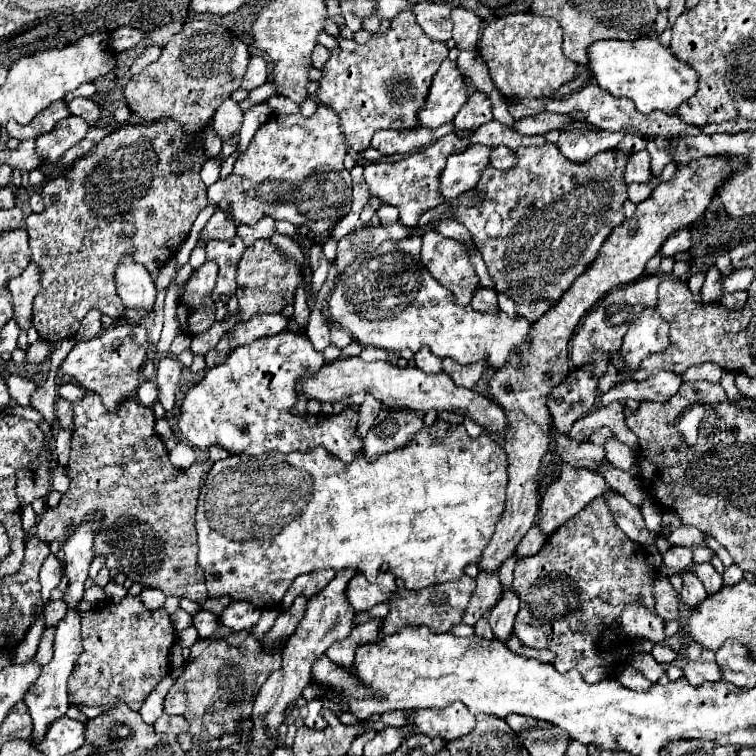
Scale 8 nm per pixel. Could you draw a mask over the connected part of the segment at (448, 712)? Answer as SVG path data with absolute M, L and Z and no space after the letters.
M453 702L443 710L415 710L415 714L407 718L405 726L411 730L411 734L439 736L443 740L447 738L449 742L469 734L469 730L475 726L475 716L471 716L461 702Z

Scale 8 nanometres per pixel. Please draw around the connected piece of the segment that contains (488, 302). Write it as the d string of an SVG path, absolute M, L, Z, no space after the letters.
M481 288L475 292L473 296L473 302L471 306L479 312L497 312L499 306L497 306L497 292L495 290L487 290L487 288Z

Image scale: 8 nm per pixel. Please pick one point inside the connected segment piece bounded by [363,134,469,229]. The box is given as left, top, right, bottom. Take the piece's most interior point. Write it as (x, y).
(411, 184)

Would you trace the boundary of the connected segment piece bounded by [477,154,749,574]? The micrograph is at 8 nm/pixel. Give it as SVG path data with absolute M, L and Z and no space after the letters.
M703 156L685 166L679 166L669 182L661 182L653 194L637 204L637 212L633 218L625 220L613 234L605 240L599 250L595 262L573 282L573 286L553 304L535 324L531 324L533 332L529 334L529 348L525 352L513 352L507 358L507 364L489 378L487 398L499 402L505 412L505 452L509 456L509 488L507 488L507 510L505 518L497 524L489 546L483 550L479 560L479 572L497 572L501 564L513 556L519 540L527 534L527 530L535 524L537 516L537 470L543 454L549 450L551 438L551 414L547 408L547 394L563 382L569 374L568 344L575 326L579 324L583 312L587 312L599 298L603 298L609 290L621 288L643 276L647 262L661 250L667 238L697 218L701 218L717 196L717 188L725 184L737 170L745 170L749 160L743 156Z

